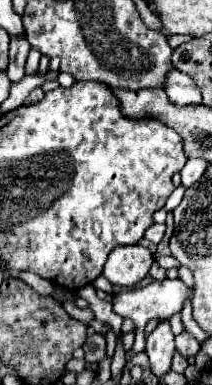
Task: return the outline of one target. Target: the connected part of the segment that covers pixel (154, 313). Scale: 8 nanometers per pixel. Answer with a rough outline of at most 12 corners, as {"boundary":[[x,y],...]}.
{"boundary":[[155,280],[113,296],[113,312],[135,322],[131,356],[144,351],[149,320],[181,312],[189,290]]}

